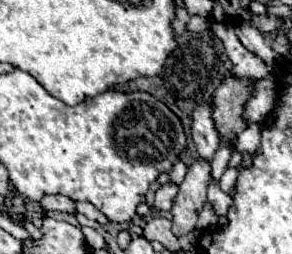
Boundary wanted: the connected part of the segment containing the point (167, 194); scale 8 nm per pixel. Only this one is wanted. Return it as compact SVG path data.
M166 182L164 186L158 188L158 192L156 192L156 200L154 200L154 206L156 206L158 210L172 210L172 204L174 204L176 192L178 192L178 186L176 186L174 182Z

